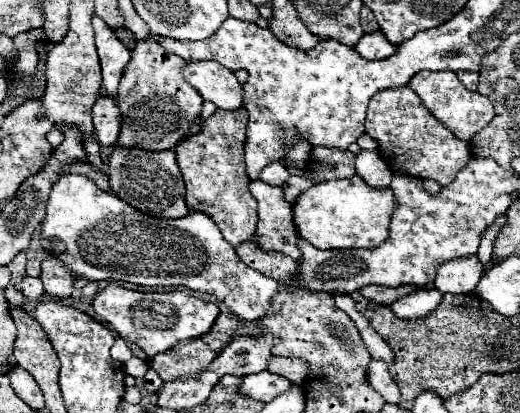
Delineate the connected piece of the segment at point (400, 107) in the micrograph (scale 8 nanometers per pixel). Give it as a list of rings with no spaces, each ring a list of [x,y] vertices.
[[[407,85],[381,91],[369,101],[365,133],[377,141],[379,155],[393,173],[403,171],[411,177],[429,177],[441,185],[449,185],[471,155],[469,143],[459,141],[451,129],[439,125],[417,93]]]

